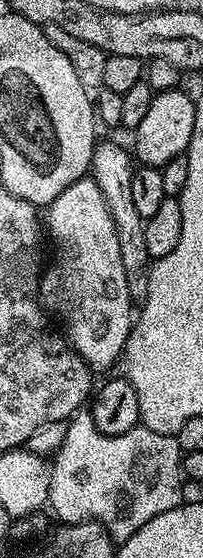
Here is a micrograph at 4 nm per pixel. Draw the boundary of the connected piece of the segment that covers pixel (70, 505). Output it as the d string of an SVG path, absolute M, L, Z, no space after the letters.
M80 410L66 421L64 440L54 453L51 467L49 508L55 511L56 521L80 524L83 520L95 520L103 524L111 539L122 542L137 534L145 522L165 514L165 510L178 508L175 500L175 474L181 470L179 441L174 435L146 426L136 426L120 436L106 436L97 430L90 411Z

